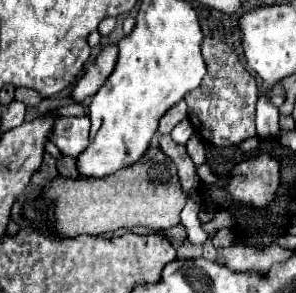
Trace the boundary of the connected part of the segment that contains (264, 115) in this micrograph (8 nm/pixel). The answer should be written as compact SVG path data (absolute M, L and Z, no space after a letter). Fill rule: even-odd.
M257 101L257 113L255 113L255 123L257 123L257 135L261 139L271 139L277 137L279 133L279 111L271 101Z

